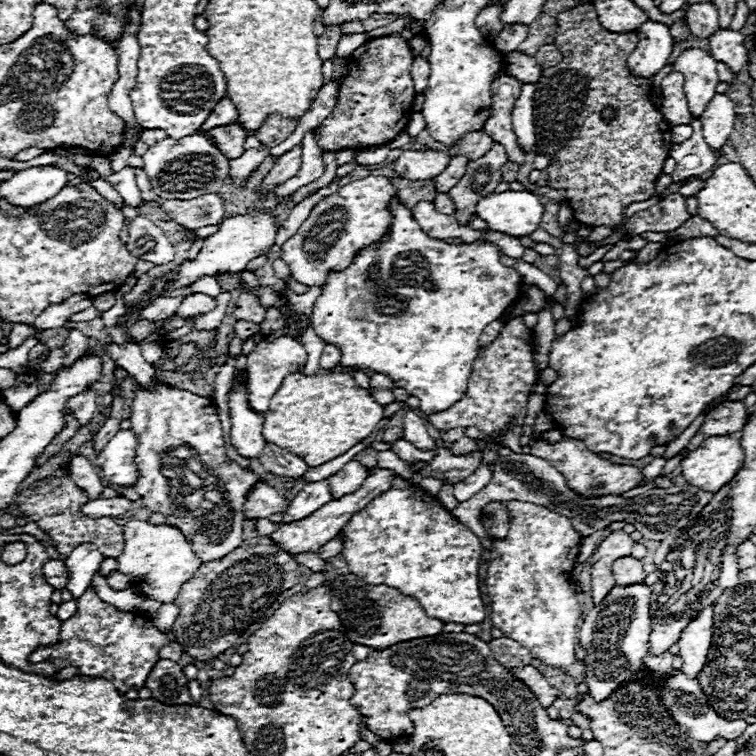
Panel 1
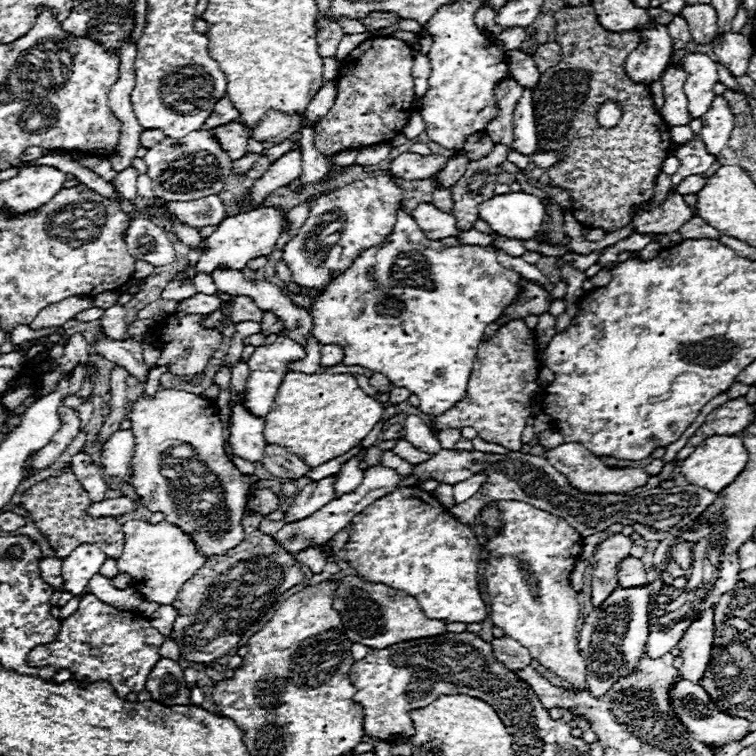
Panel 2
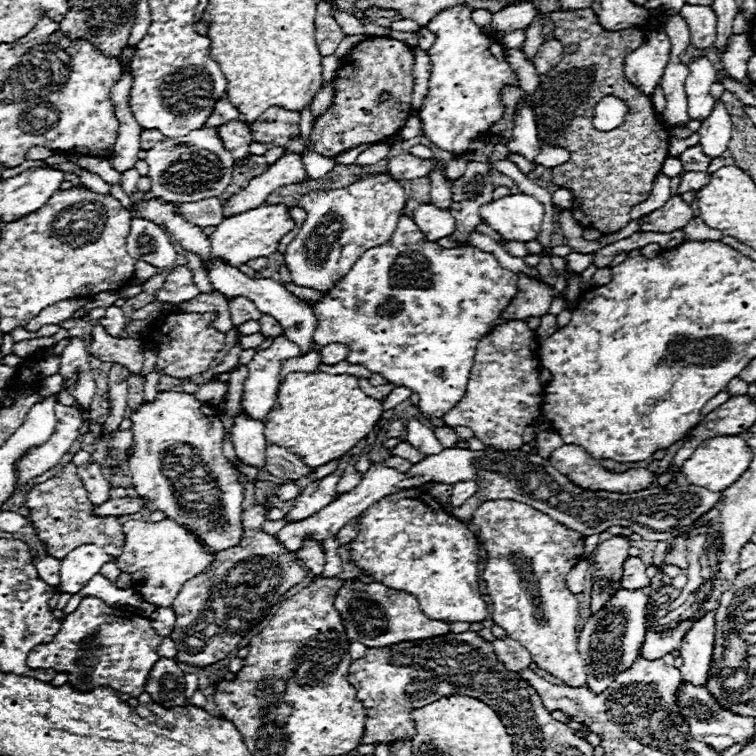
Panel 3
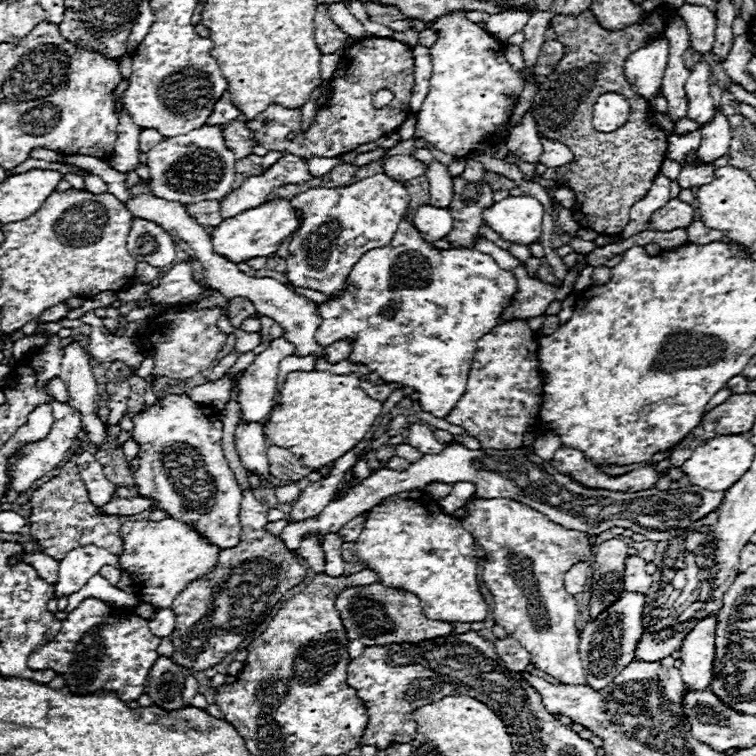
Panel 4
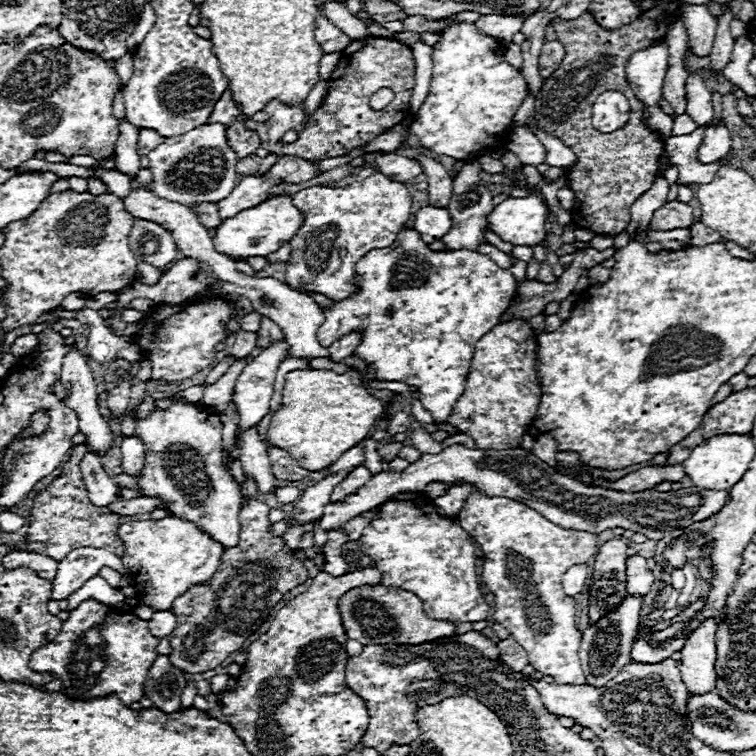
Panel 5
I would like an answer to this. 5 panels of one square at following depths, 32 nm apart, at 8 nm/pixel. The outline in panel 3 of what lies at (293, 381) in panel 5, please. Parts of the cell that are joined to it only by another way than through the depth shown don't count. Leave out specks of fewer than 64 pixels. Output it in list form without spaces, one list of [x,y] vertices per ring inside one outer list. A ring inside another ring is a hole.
[[[290,372],[280,384],[276,404],[266,418],[264,436],[268,444],[282,446],[296,454],[306,466],[318,468],[350,452],[362,438],[368,436],[380,416],[382,402],[366,396],[358,388],[356,376]]]

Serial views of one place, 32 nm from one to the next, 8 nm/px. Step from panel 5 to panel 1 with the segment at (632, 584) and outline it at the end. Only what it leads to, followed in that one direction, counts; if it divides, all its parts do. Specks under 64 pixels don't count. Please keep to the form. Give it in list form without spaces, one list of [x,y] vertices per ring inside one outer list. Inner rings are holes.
[[[626,556],[614,564],[614,578],[618,584],[642,584],[646,578],[646,572],[640,560]]]

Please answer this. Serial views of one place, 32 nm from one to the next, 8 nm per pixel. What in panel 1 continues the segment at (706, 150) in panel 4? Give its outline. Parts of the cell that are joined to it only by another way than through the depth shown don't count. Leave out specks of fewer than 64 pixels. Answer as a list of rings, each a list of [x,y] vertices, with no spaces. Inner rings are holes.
[[[716,94],[714,100],[710,100],[710,106],[700,118],[702,122],[702,134],[712,152],[720,152],[734,128],[736,112],[734,102],[726,94]]]

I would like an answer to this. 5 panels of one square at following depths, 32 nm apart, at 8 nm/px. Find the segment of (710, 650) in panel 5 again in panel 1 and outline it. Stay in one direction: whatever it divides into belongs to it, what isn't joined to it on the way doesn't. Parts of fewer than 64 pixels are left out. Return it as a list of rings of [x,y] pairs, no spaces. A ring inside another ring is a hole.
[[[712,606],[704,608],[686,626],[686,630],[682,632],[682,636],[678,640],[680,656],[684,660],[684,666],[680,668],[680,672],[686,672],[686,676],[690,676],[690,680],[696,680],[708,662],[708,652],[712,646],[712,632],[714,632],[714,622],[712,622],[714,612],[712,610],[714,610]]]

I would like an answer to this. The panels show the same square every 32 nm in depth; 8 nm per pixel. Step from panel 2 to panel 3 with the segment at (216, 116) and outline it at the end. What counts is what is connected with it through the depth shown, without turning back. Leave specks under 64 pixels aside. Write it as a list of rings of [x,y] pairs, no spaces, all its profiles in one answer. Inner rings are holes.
[[[222,96],[222,100],[218,100],[218,104],[214,106],[214,112],[210,114],[210,120],[206,120],[206,126],[222,126],[228,124],[232,120],[236,120],[240,116],[238,108],[234,108],[234,104],[228,100],[228,96]]]

